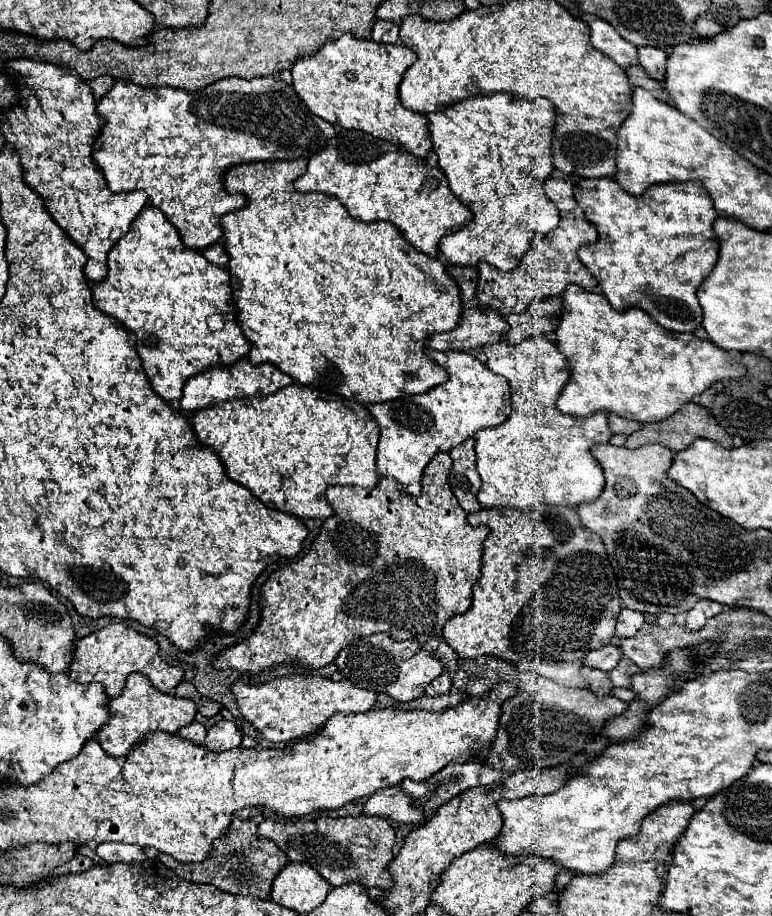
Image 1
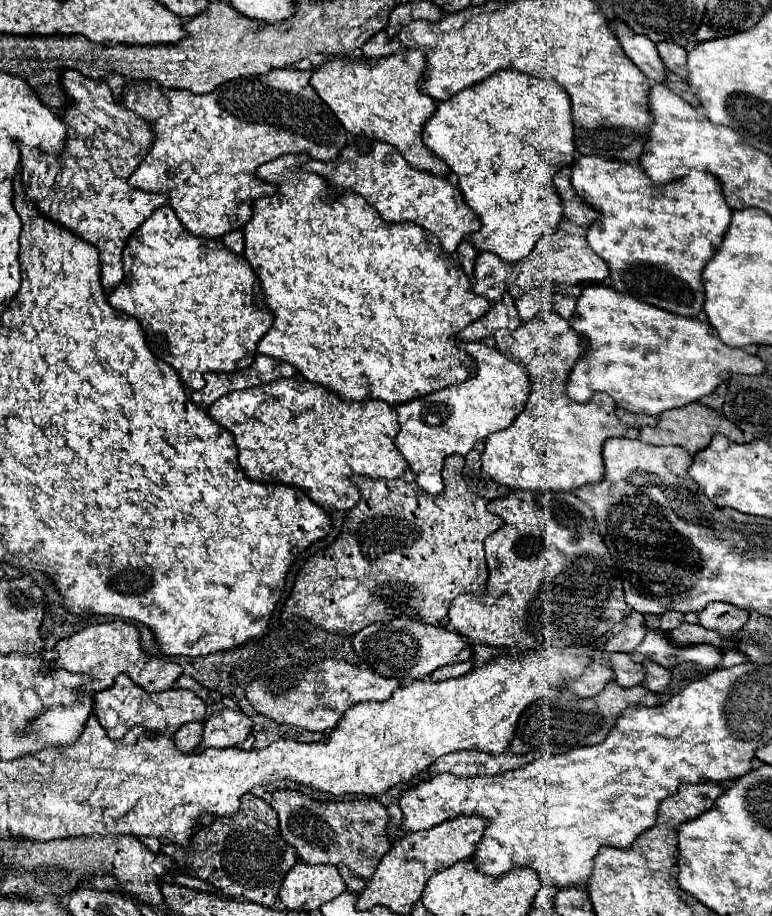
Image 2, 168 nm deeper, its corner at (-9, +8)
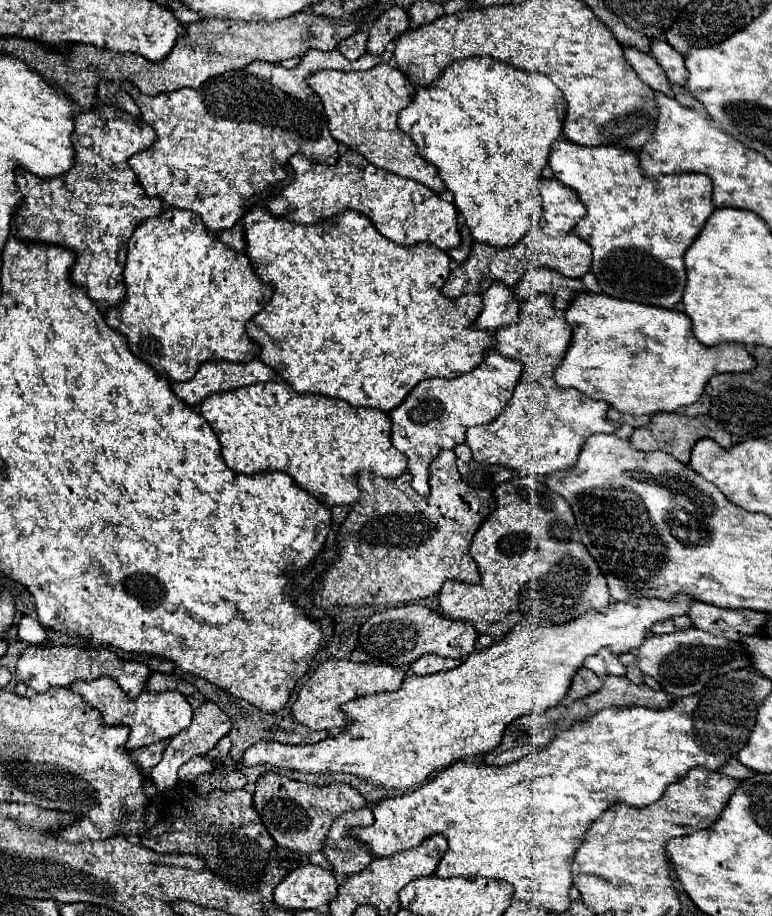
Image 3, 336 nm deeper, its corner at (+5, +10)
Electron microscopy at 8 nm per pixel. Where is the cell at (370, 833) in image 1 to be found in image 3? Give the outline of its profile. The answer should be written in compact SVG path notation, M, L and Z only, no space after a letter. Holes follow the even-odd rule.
M268 773L268 775L262 775L256 783L254 807L256 807L258 815L262 817L268 833L274 837L274 841L280 847L290 849L294 853L310 855L310 853L324 849L330 827L338 815L342 815L346 811L362 809L362 807L366 807L366 801L350 785L314 787L308 783L292 781L288 777L276 775L276 773Z

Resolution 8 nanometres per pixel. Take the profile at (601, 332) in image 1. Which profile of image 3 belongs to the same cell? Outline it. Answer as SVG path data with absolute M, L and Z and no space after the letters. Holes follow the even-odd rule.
M578 293L566 309L566 321L572 327L572 343L554 371L560 387L574 387L580 393L602 399L626 415L654 415L660 411L680 411L700 399L704 385L712 375L738 373L754 369L754 357L738 343L716 347L702 345L692 333L692 321L674 309L622 301L604 293Z

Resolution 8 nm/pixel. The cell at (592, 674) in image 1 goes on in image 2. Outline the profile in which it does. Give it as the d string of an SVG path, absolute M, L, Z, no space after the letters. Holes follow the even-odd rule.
M614 653L610 655L612 661L612 669L616 675L616 683L620 687L634 687L634 685L642 685L642 681L646 679L646 671L640 663L634 663L630 655L626 653Z

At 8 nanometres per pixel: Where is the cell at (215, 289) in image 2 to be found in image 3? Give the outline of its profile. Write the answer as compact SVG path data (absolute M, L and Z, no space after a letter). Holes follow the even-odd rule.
M168 207L158 217L146 219L136 227L128 241L128 259L124 267L126 297L106 309L106 321L112 329L128 337L130 351L164 371L174 381L188 381L204 361L248 363L256 359L258 349L246 335L246 323L260 313L272 297L272 287L262 283L244 253L228 249L214 233L208 233L200 217L192 211Z

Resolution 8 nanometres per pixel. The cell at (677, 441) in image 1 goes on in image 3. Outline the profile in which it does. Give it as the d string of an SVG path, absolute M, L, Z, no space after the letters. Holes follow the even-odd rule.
M656 413L652 415L650 419L650 425L648 427L640 427L640 429L634 429L632 437L630 437L630 443L634 449L638 451L666 451L670 455L674 455L678 461L682 463L688 463L690 461L690 451L694 447L694 443L698 439L704 439L704 437L710 437L710 439L716 439L716 443L720 443L722 447L730 447L732 441L730 441L730 435L726 431L726 435L722 433L720 435L720 429L718 429L718 423L706 415L698 415L698 417L688 417L684 413Z

